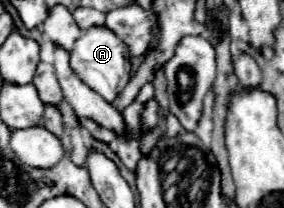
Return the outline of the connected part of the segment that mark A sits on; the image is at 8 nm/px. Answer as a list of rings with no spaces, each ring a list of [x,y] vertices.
[[[93,26],[83,30],[83,36],[77,40],[71,52],[71,68],[85,84],[99,92],[107,102],[113,102],[131,80],[131,62],[125,42],[115,32],[109,32],[109,28],[105,26]]]

